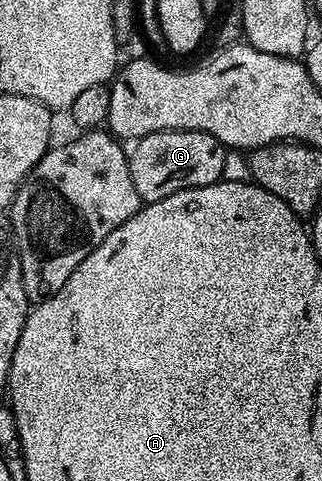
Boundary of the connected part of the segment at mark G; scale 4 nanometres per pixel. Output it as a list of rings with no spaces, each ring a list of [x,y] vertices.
[[[166,129],[138,138],[130,146],[127,162],[140,202],[160,201],[177,191],[205,187],[221,179],[221,166],[228,150],[213,135],[201,131]]]

